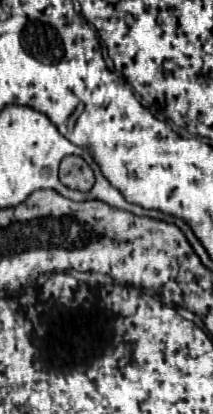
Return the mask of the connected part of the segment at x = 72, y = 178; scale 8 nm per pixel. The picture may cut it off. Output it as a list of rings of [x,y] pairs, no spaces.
[[[64,157],[60,163],[60,181],[78,191],[90,191],[94,185],[94,173],[82,157]]]

